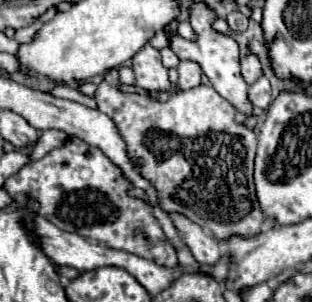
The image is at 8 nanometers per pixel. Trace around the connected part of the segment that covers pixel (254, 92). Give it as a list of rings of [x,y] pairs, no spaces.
[[[260,77],[250,89],[248,89],[248,99],[252,105],[260,109],[268,109],[272,97],[270,97],[270,83],[266,77]]]

